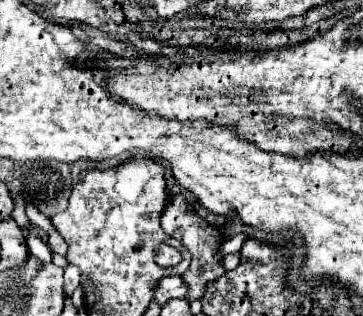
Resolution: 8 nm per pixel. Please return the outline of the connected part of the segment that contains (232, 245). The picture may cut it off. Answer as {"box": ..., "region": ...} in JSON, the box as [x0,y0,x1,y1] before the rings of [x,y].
{"box":[219,234,247,256],"region":[[[238,234],[233,238],[226,240],[221,248],[224,248],[224,252],[219,250],[220,256],[226,256],[230,253],[238,253],[241,250],[242,244],[246,241],[247,237],[243,234]]]}

